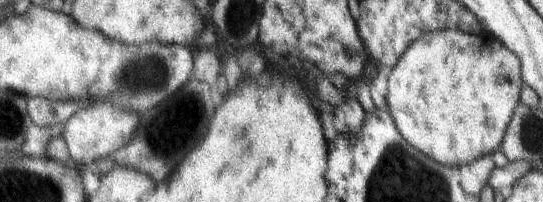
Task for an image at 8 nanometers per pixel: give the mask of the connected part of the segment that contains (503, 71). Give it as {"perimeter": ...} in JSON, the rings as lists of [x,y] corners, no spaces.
{"perimeter":[[[451,29],[427,31],[408,46],[408,49],[397,61],[397,64],[390,69],[386,94],[387,109],[391,112],[390,115],[394,120],[397,130],[401,132],[401,136],[403,136],[414,149],[417,148],[418,151],[427,154],[429,158],[433,158],[433,160],[437,160],[437,162],[441,162],[441,164],[445,164],[445,166],[465,166],[481,157],[492,155],[495,150],[499,149],[515,107],[520,103],[520,88],[522,84],[520,60],[518,56],[515,56],[513,52],[511,52],[499,39],[495,38],[495,36],[486,33],[481,36],[465,34],[464,32]]]}

